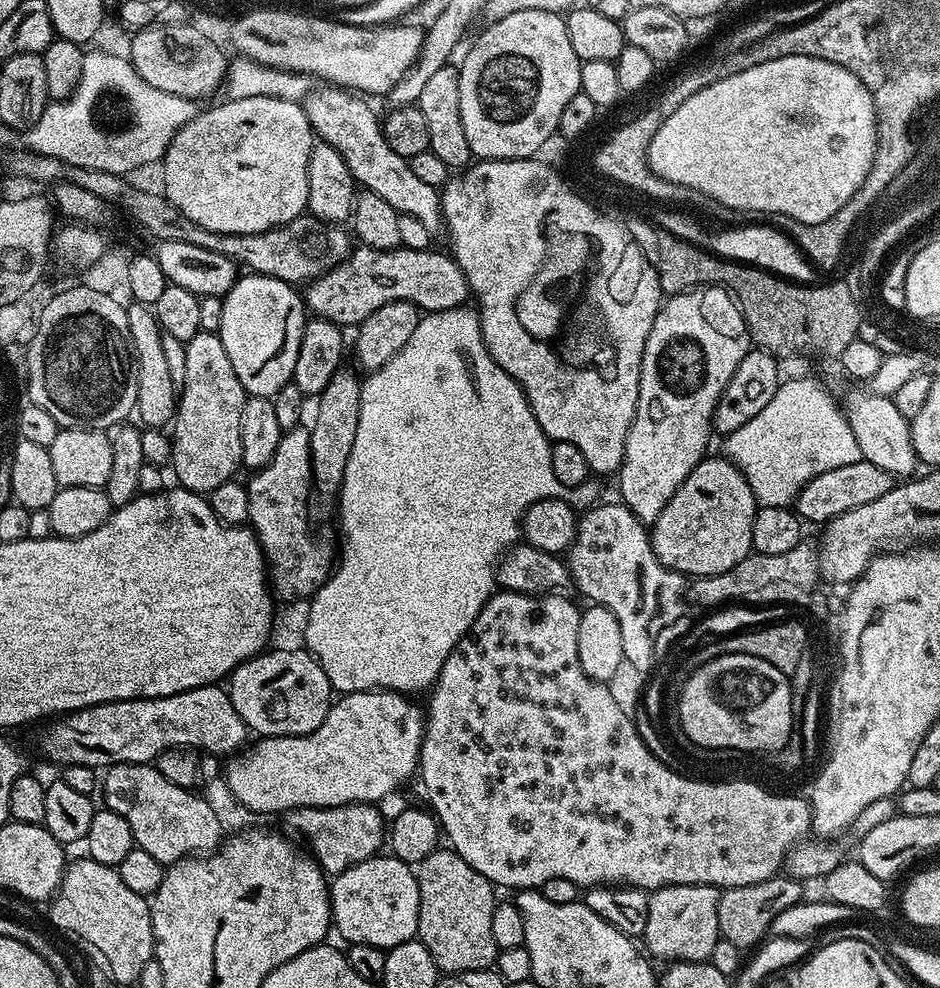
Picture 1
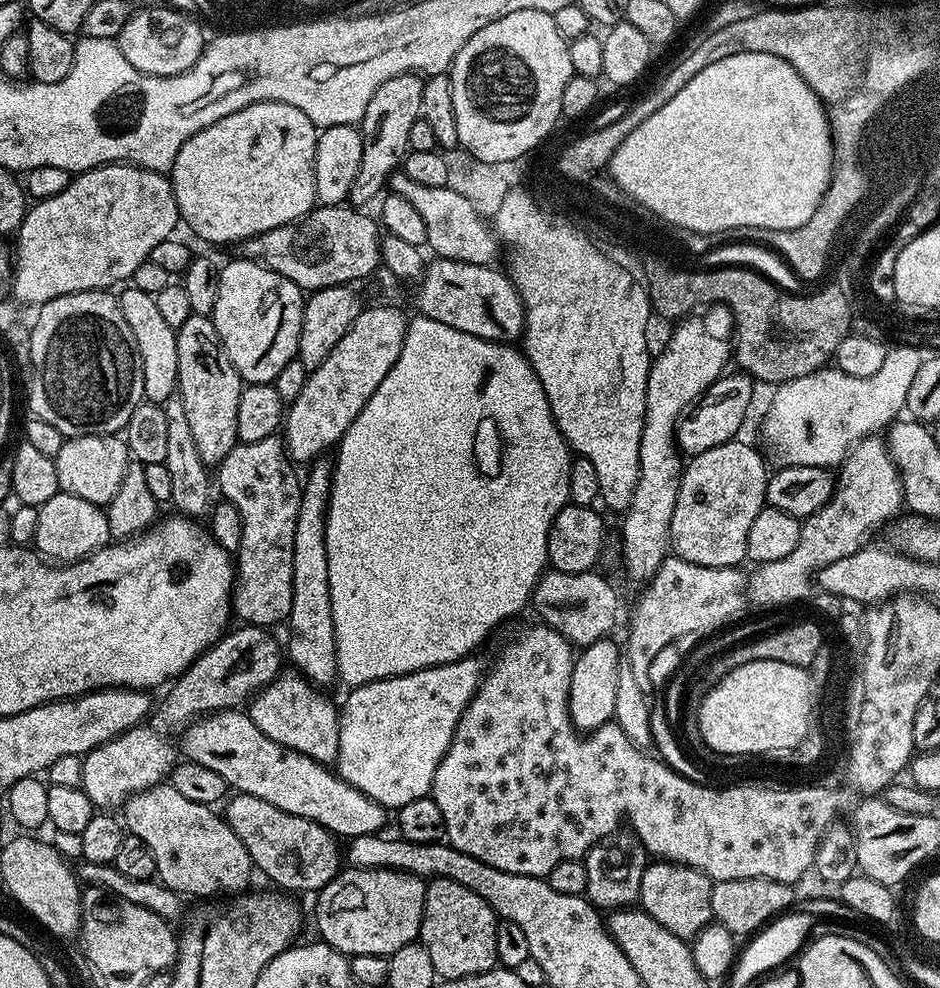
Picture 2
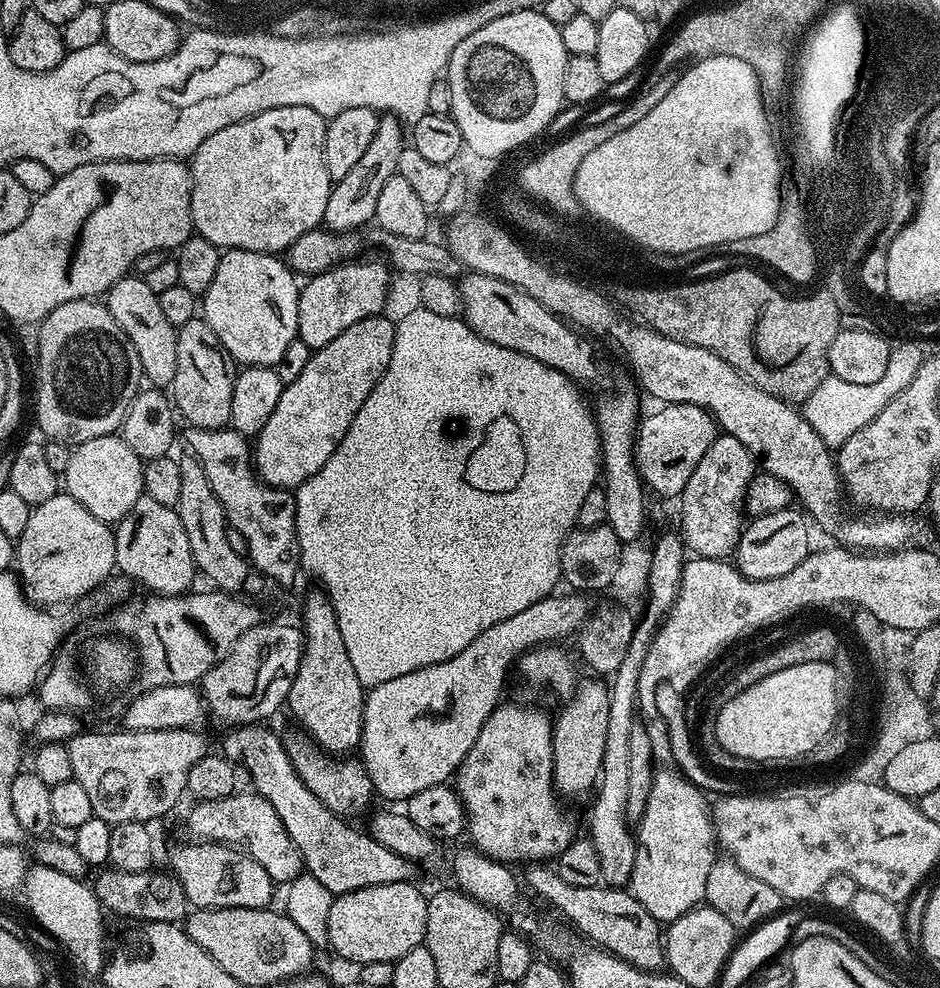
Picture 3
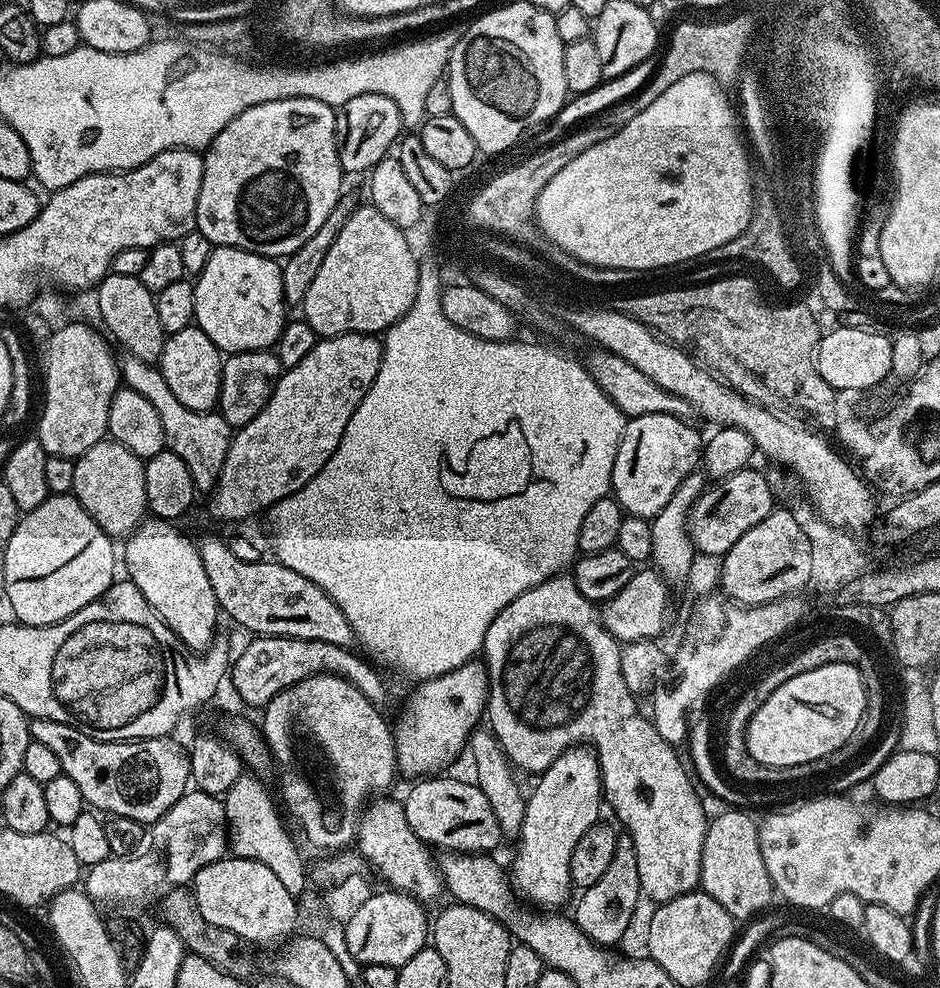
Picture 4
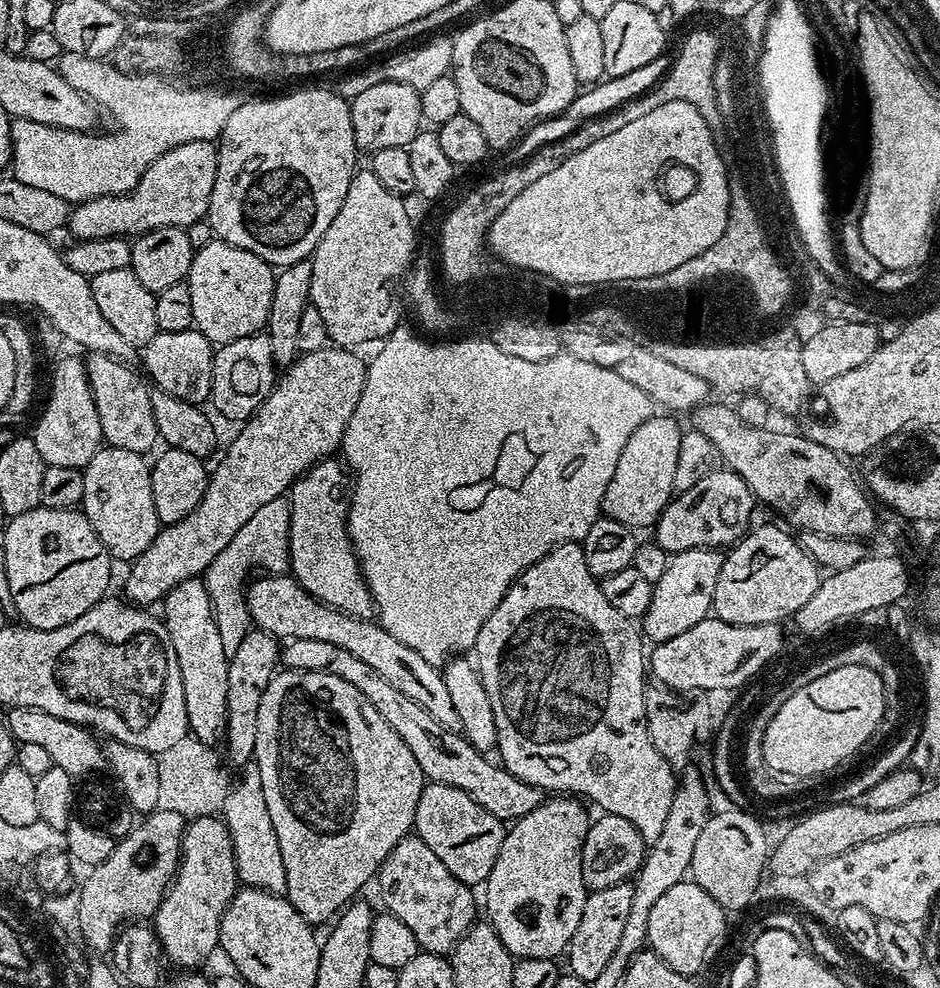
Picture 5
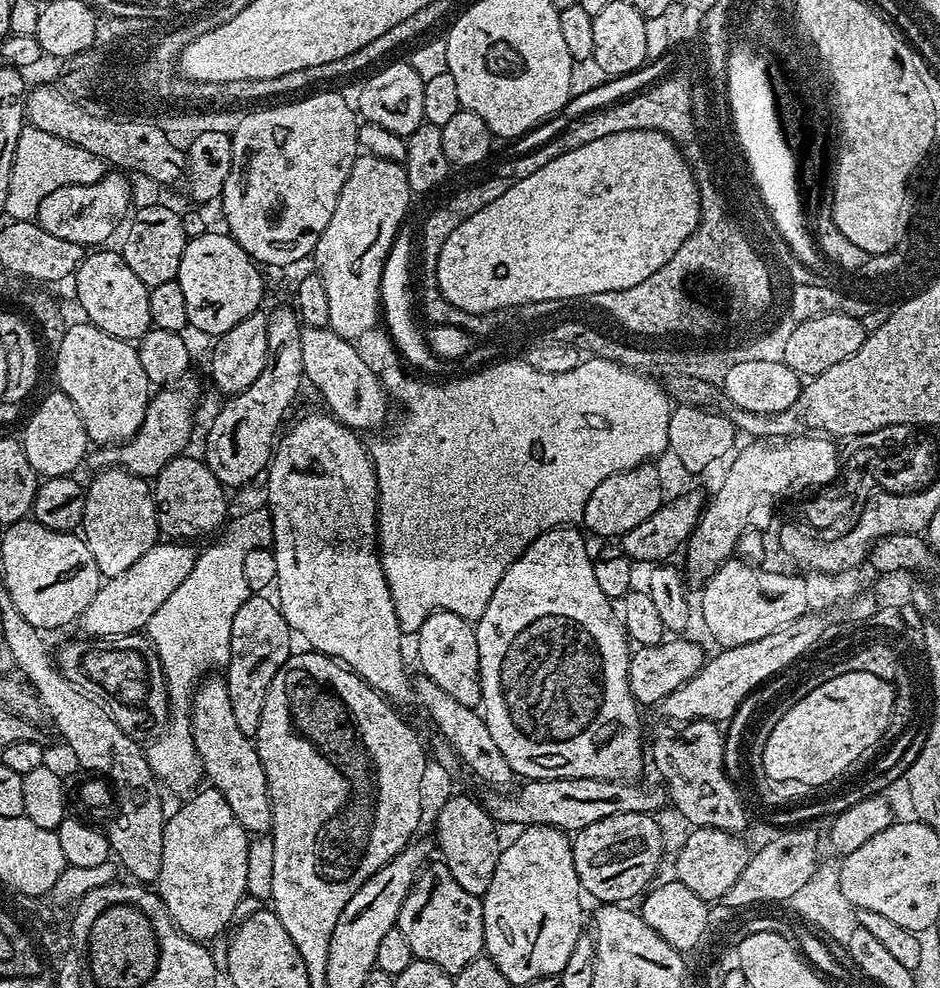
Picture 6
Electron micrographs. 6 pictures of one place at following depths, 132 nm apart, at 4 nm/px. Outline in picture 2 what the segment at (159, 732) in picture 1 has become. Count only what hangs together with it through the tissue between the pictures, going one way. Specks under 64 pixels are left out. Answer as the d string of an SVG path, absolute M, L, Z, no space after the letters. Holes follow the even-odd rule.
M224 708L221 712L210 712L193 720L179 737L178 748L183 759L193 760L198 762L198 766L206 766L209 770L222 774L229 789L239 794L254 794L254 798L262 798L262 802L270 802L270 806L278 806L278 810L286 810L286 814L310 818L310 822L318 822L318 826L328 829L337 838L375 836L383 829L380 827L390 820L389 813L383 806L362 794L362 790L350 786L350 782L336 775L335 771L306 754L274 742L274 738L266 738L266 734L262 734L262 730L254 726L247 711L240 708Z

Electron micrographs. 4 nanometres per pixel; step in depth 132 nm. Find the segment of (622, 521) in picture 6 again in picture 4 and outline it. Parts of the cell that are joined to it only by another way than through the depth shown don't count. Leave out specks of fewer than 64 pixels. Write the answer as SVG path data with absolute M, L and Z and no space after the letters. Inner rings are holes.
M646 414L631 417L614 458L611 495L629 516L651 521L670 502L682 480L697 471L702 460L702 436L691 428L688 420L670 414Z

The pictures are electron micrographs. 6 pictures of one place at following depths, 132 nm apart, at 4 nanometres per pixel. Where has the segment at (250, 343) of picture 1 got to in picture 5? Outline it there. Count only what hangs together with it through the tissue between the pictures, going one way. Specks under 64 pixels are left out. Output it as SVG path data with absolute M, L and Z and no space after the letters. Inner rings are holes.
M215 238L206 246L196 249L196 256L192 259L186 281L190 290L190 302L194 305L196 331L201 332L214 346L229 344L238 338L246 338L250 334L261 331L268 323L275 281L276 272L273 265L258 258L258 254L250 254L250 250L242 250L238 246L228 244L225 240Z

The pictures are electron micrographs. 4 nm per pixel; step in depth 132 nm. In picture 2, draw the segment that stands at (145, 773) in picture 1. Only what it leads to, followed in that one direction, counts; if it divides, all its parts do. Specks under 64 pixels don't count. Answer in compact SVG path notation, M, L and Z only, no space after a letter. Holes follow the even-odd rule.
M165 782L142 790L125 800L122 805L123 812L122 823L125 829L131 835L142 838L146 846L150 846L150 854L154 854L156 863L156 876L160 883L170 890L188 897L212 896L216 891L240 894L249 887L248 879L251 878L252 872L254 873L250 854L246 846L242 846L242 838L238 838L238 834L230 830L227 819L221 813L219 816L209 805L190 802L190 798L178 794L178 790L174 790L171 783Z

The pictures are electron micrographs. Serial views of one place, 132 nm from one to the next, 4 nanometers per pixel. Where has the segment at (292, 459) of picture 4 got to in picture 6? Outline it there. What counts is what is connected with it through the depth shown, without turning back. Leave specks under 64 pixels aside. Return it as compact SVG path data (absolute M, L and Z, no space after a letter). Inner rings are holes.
M159 541L129 569L105 579L98 594L94 594L90 606L86 606L79 618L79 627L84 627L83 635L88 638L108 639L143 631L154 611L178 590L179 583L193 570L198 555L197 549L193 548L193 545L183 541Z

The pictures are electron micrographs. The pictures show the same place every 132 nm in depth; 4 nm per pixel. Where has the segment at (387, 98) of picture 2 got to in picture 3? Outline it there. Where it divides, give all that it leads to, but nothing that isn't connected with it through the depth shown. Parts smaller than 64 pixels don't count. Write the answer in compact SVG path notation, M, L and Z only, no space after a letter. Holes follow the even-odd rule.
M391 114L381 115L378 130L374 130L374 138L370 146L366 146L362 158L358 158L358 163L352 167L350 174L346 174L346 178L333 183L332 193L326 202L323 227L330 232L355 233L360 230L356 228L363 224L371 225L376 218L381 191L386 187L386 182L390 182L390 178L396 175L398 154L402 154L405 146L406 132L401 121Z

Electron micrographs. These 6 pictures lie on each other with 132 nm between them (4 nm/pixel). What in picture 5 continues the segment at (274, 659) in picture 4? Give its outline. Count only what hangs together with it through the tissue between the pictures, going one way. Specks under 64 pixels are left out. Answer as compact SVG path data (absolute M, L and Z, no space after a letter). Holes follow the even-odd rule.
M318 638L290 640L283 645L282 664L285 669L293 672L334 674L334 678L342 678L342 682L350 682L350 686L355 686L366 697L366 702L370 702L370 706L374 706L374 710L382 714L382 719L390 725L390 730L394 730L394 734L398 734L398 738L406 742L406 747L410 749L410 754L414 754L425 781L454 786L470 794L470 798L474 798L474 802L478 802L482 810L490 810L494 818L505 822L520 820L541 804L541 789L522 782L499 763L491 764L489 757L478 751L457 729L442 726L442 722L436 721L427 710L422 710L422 706L418 706L414 698L406 698L402 690L394 690L393 684L386 682L382 674L377 674L355 654L342 650L342 646L334 646L334 642L322 642Z

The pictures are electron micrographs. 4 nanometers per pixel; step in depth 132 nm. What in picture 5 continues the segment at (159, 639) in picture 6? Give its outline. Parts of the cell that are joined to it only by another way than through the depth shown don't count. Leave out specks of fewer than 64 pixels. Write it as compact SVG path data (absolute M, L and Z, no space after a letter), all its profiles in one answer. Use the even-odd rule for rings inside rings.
M284 496L274 498L274 502L267 502L266 506L259 507L234 538L230 539L226 548L210 562L202 576L210 594L212 613L218 622L218 634L222 634L222 646L226 646L230 654L236 652L238 646L242 646L246 631L245 605L232 604L232 600L238 599L239 596L241 599L245 595L248 571L251 568L264 568L260 570L268 574L284 574L289 571L288 539L291 513L292 505Z

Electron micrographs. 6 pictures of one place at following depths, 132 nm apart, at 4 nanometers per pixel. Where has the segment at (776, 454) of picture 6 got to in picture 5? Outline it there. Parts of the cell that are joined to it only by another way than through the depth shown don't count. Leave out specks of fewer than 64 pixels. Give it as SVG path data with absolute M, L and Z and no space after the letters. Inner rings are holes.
M695 548L675 553L669 559L667 570L653 583L650 606L642 617L642 632L649 641L664 643L710 616L714 586L718 586L724 558L725 553L715 548Z

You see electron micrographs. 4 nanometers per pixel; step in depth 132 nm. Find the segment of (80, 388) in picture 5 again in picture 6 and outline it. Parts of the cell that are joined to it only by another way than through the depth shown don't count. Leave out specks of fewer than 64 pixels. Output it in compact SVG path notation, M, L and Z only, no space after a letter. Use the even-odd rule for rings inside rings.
M52 390L52 393L33 410L32 417L24 428L22 443L26 450L26 459L30 461L30 466L34 466L37 477L40 478L73 475L77 471L75 468L86 460L90 452L90 441L82 426L82 418L78 418L78 410L74 410L74 402L70 402L70 398L66 398L66 394L59 390Z

